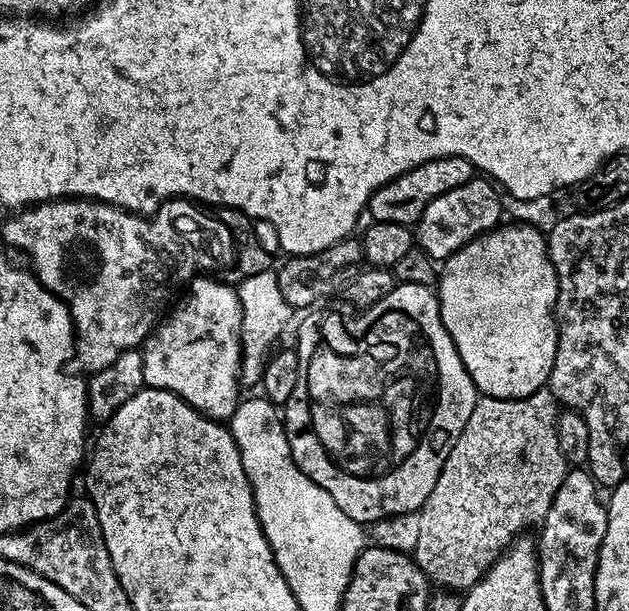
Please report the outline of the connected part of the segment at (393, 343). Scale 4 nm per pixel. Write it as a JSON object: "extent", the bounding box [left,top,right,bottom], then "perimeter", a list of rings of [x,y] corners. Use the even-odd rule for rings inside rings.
{"extent":[283,283,479,525],"perimeter":[[[397,283],[396,287],[373,307],[364,312],[365,319],[345,319],[337,311],[317,311],[313,309],[308,312],[309,315],[301,323],[301,328],[297,331],[297,344],[295,350],[298,355],[304,357],[303,365],[299,369],[299,381],[295,381],[295,393],[283,405],[283,422],[287,441],[291,445],[291,457],[295,465],[315,485],[327,489],[331,497],[335,497],[335,505],[347,513],[357,523],[362,525],[371,525],[383,517],[391,517],[399,513],[408,511],[420,512],[423,501],[435,489],[435,481],[439,481],[439,473],[451,453],[455,449],[455,441],[459,441],[459,433],[467,425],[467,417],[471,417],[471,409],[475,409],[479,392],[473,379],[467,373],[451,337],[441,320],[441,308],[437,302],[437,296],[433,287],[424,287],[423,285],[407,285],[406,283]]]}

